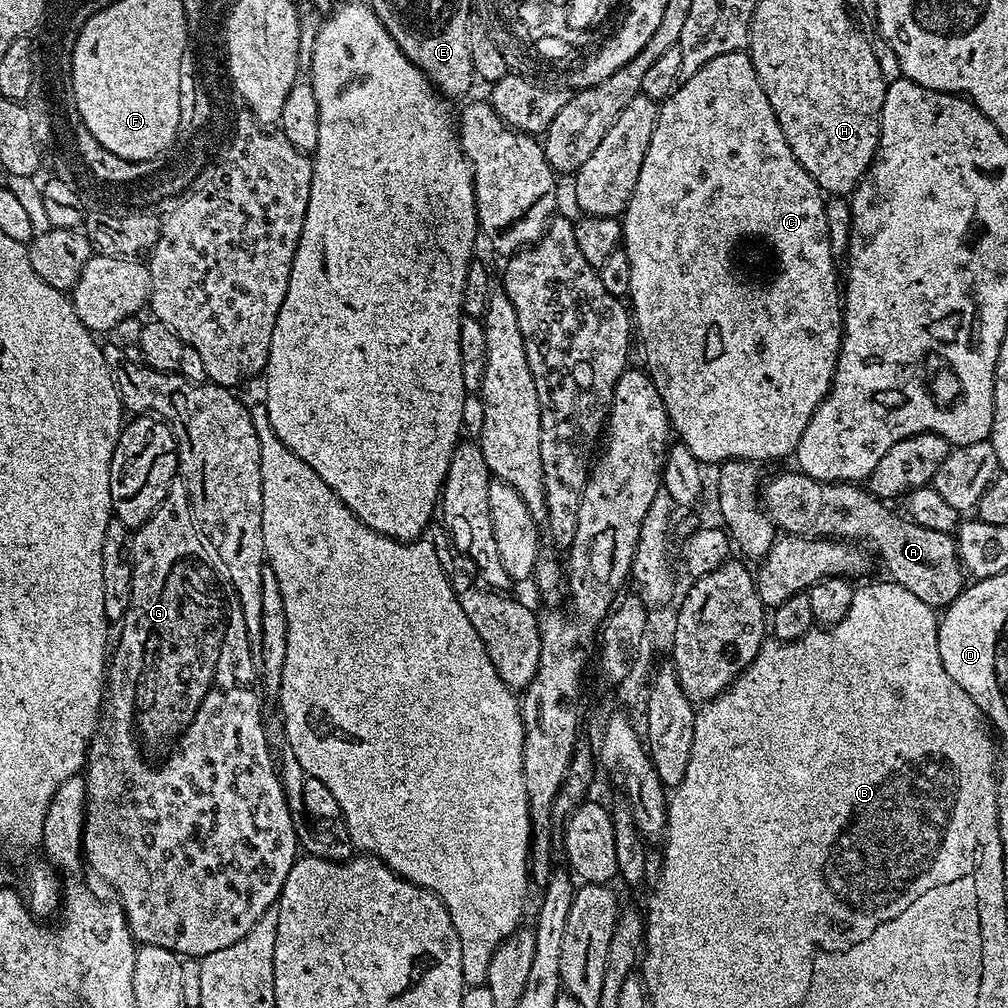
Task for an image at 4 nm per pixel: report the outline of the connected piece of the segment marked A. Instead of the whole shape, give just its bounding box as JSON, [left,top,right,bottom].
[762,470,966,610]

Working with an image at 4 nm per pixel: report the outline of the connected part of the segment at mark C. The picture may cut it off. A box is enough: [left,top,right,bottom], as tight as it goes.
[622,51,844,465]

